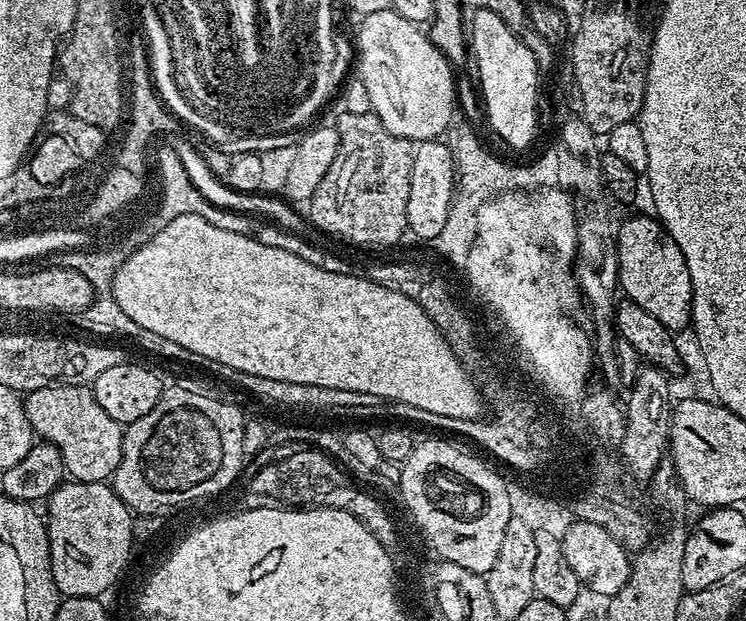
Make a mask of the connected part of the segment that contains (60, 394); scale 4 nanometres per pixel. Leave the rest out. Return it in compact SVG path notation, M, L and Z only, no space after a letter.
M57 382L27 393L23 403L33 432L60 451L64 471L73 481L81 484L111 481L122 458L124 428L98 406L91 387Z

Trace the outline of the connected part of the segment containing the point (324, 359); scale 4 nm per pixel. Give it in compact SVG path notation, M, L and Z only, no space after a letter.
M184 214L175 218L165 229L158 230L148 242L137 247L133 255L117 270L113 280L112 296L118 302L118 306L134 322L138 322L138 326L142 326L142 330L150 330L151 333L160 334L163 338L170 338L186 350L202 354L202 358L210 358L214 362L222 362L222 366L242 370L242 374L254 374L258 378L278 382L322 386L330 390L374 394L393 405L404 405L417 413L429 412L430 415L436 416L435 418L446 420L478 420L482 416L482 392L476 380L464 369L464 365L456 357L456 351L448 345L438 326L428 317L426 310L418 306L418 302L406 298L406 294L401 292L386 290L386 286L366 279L363 274L334 274L330 270L322 270L322 266L314 266L314 262L298 258L297 254L278 250L275 246L262 246L262 242L254 242L254 238L242 238L242 234L229 234L226 230L218 230L218 226L210 226L206 218L198 218L198 214Z

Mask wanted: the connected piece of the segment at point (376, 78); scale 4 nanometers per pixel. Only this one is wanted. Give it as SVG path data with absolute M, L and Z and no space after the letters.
M386 8L366 14L361 37L364 40L364 55L358 61L358 78L365 84L370 94L370 106L376 117L394 134L403 140L419 142L434 140L445 135L450 112L458 106L456 88L452 85L453 65L436 49L431 42L429 33L424 31L412 20L402 18L393 8Z

